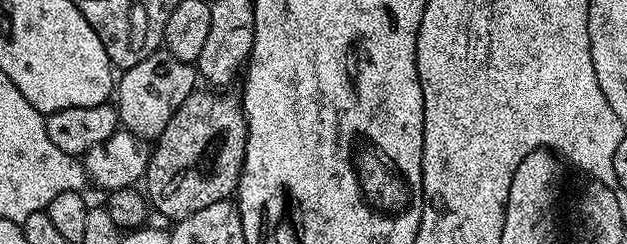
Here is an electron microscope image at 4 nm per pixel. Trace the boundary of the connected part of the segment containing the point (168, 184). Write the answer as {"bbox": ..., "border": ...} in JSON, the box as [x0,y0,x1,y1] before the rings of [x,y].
{"bbox":[145,90,247,222],"border":[[[196,90],[189,94],[189,98],[185,98],[185,102],[181,102],[181,106],[175,113],[173,114],[173,118],[169,118],[169,126],[165,126],[165,130],[159,136],[159,139],[154,141],[153,151],[150,153],[150,160],[147,166],[147,175],[145,177],[145,185],[147,184],[147,188],[145,187],[145,195],[154,211],[156,213],[160,212],[163,216],[168,216],[171,219],[171,222],[178,222],[180,220],[184,220],[185,218],[189,218],[189,214],[197,214],[197,210],[205,210],[205,206],[213,206],[213,202],[221,202],[222,200],[228,199],[238,189],[239,187],[239,175],[241,174],[241,170],[243,169],[243,159],[245,158],[245,142],[247,141],[247,119],[245,118],[245,114],[243,113],[243,106],[238,95],[235,96],[227,96],[231,94],[224,94],[219,90],[203,90],[207,92],[202,92],[202,90]]]}

